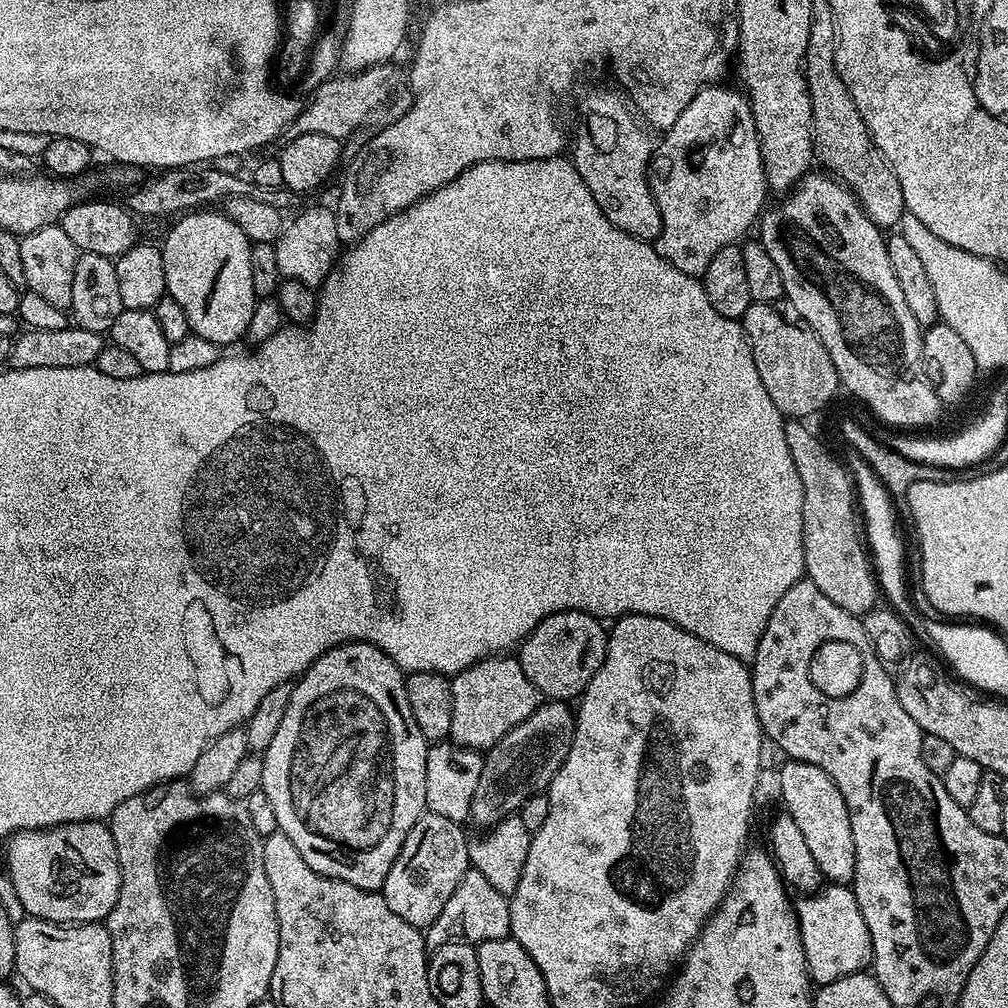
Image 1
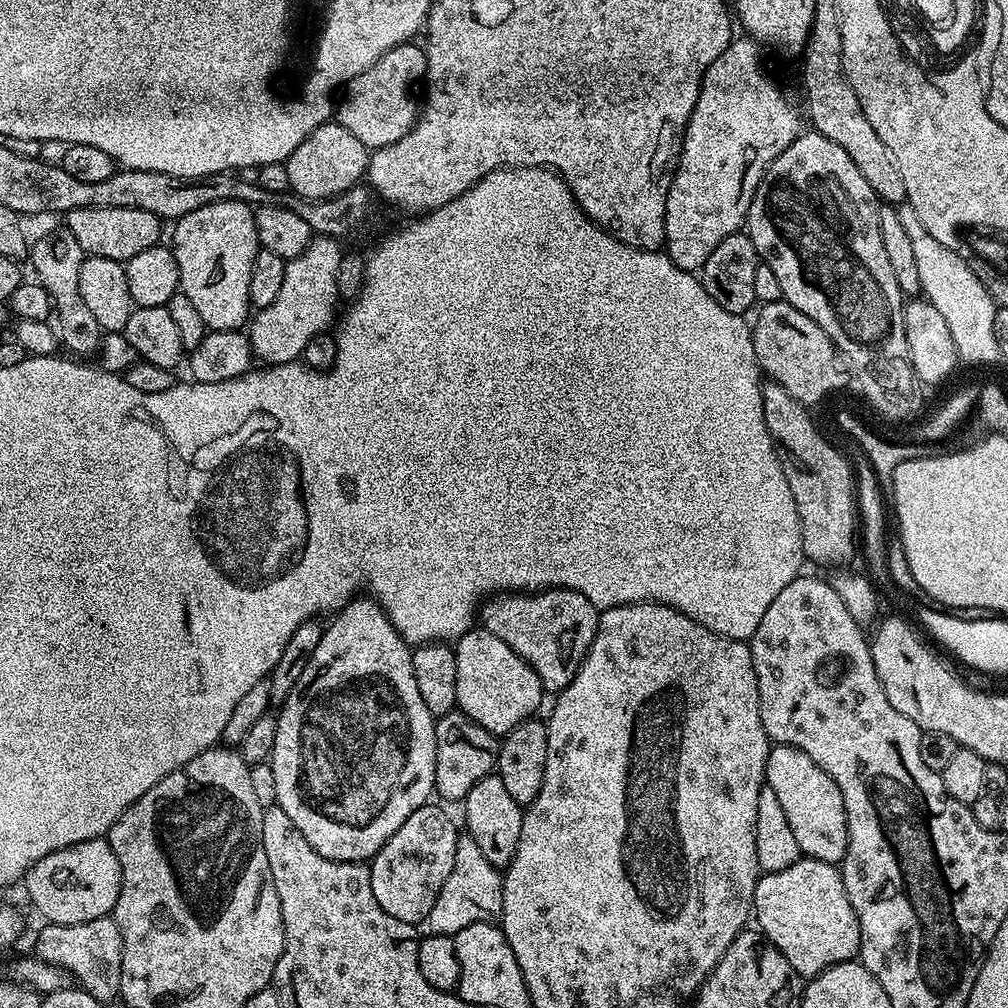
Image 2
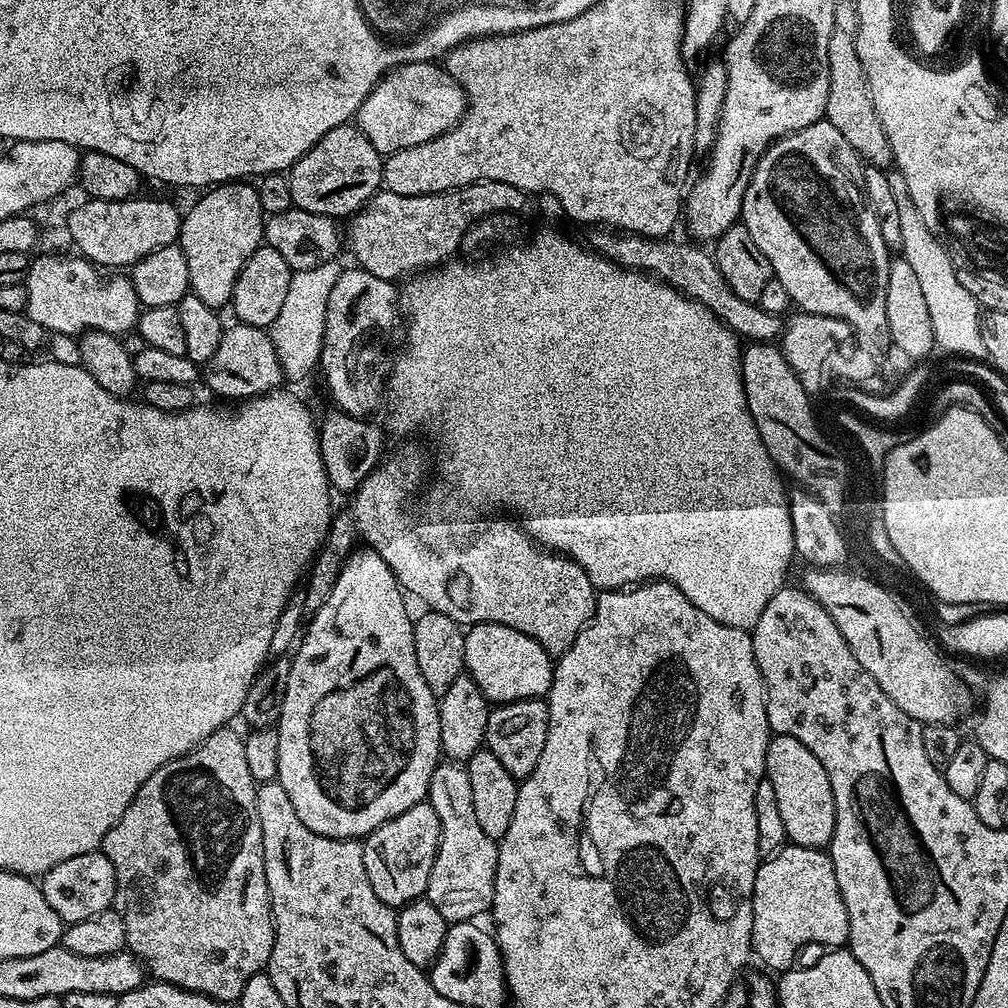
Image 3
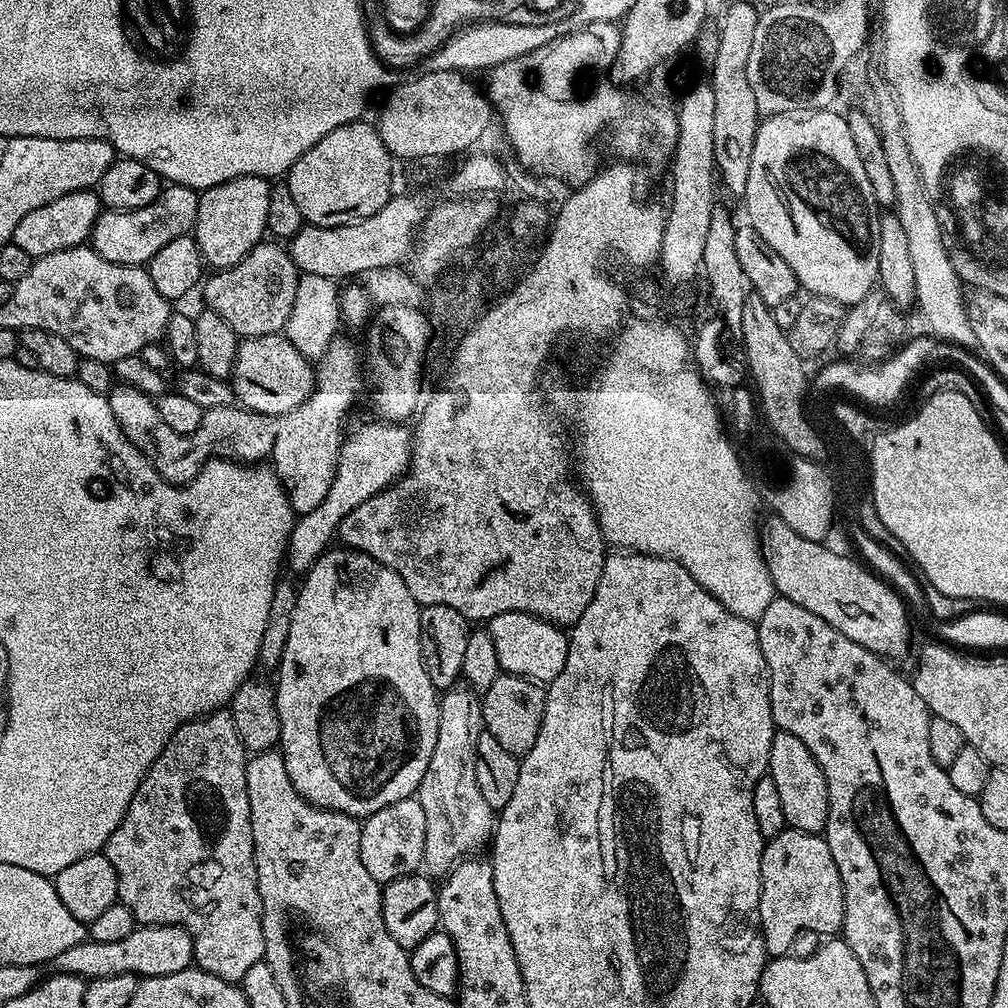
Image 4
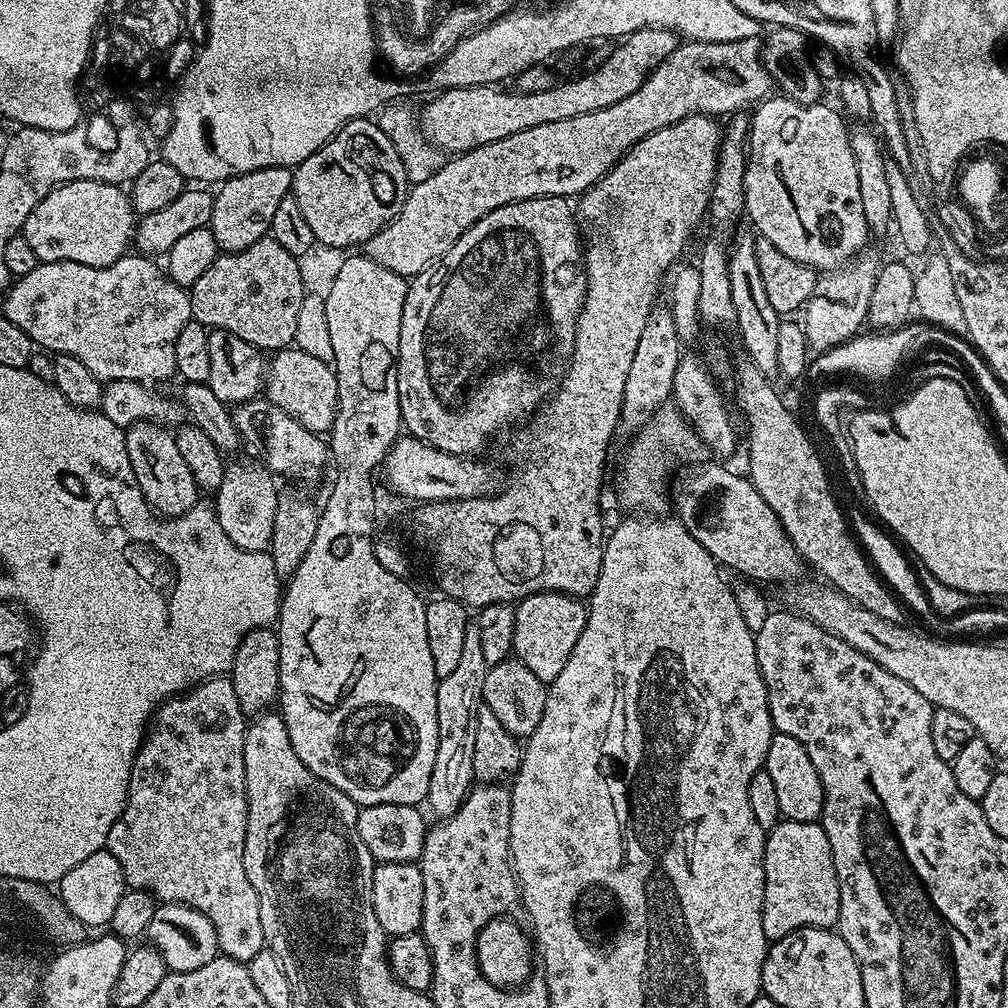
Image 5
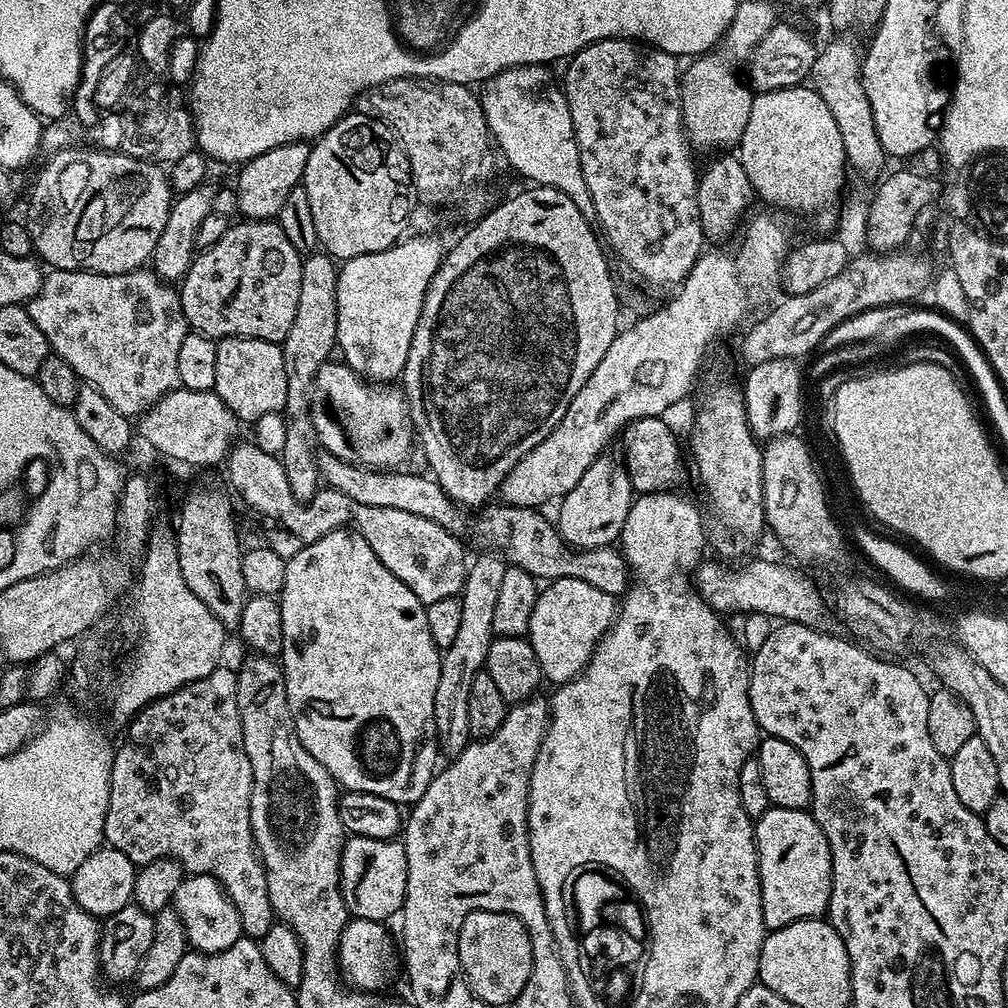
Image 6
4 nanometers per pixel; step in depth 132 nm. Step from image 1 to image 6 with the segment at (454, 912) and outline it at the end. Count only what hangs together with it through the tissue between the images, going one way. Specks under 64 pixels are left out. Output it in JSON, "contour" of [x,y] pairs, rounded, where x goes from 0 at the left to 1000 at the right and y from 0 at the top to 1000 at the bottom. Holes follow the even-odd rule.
{"contour":[[[495,551],[476,552],[472,557],[467,557],[463,564],[460,583],[455,587],[458,597],[458,618],[454,620],[454,629],[450,637],[439,644],[437,652],[437,668],[435,669],[435,685],[431,685],[431,712],[433,713],[433,725],[435,727],[435,742],[444,752],[451,752],[458,748],[458,744],[466,737],[464,725],[466,724],[466,681],[470,677],[473,667],[480,666],[482,649],[486,645],[490,634],[490,604],[494,597],[494,584],[498,581],[498,569],[502,563],[501,557]]]}

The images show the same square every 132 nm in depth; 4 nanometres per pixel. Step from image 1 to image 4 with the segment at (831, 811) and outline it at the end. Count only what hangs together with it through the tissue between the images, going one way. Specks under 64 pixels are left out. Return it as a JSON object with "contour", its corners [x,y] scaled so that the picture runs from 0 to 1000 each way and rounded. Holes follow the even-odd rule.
{"contour":[[[771,725],[764,740],[764,756],[761,769],[768,772],[768,780],[776,796],[776,808],[780,808],[780,818],[797,825],[816,826],[821,818],[821,781],[819,772],[800,739],[788,732],[788,728]]]}

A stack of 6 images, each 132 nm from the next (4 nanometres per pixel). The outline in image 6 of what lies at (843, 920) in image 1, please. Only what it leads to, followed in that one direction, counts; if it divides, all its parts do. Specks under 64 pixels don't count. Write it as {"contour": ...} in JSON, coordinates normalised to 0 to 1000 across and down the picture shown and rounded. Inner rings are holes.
{"contour":[[[763,801],[760,808],[753,810],[749,815],[750,823],[750,846],[752,847],[752,863],[754,864],[754,890],[756,891],[756,911],[758,912],[759,922],[765,923],[775,921],[776,919],[784,919],[784,915],[792,915],[793,913],[808,913],[816,910],[821,904],[821,896],[823,895],[823,883],[825,882],[825,852],[823,851],[823,839],[819,827],[815,827],[815,819],[812,819],[812,815],[807,812],[805,805],[793,802],[792,804],[784,804],[783,802]]]}

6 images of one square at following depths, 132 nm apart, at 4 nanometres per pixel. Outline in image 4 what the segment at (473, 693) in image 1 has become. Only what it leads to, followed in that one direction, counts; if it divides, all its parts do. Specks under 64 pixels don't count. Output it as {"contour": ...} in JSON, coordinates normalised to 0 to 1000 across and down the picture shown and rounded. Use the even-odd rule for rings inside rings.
{"contour":[[[503,607],[483,616],[482,622],[486,633],[490,633],[497,668],[531,675],[537,681],[547,679],[554,669],[558,669],[558,661],[562,661],[564,628],[557,620],[521,607]]]}

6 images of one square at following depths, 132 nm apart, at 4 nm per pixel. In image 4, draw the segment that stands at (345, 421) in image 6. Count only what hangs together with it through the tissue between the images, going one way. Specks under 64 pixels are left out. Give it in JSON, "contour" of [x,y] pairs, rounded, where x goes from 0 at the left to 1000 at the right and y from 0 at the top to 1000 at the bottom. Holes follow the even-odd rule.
{"contour":[[[273,329],[239,336],[228,380],[234,388],[235,398],[247,409],[280,415],[308,395],[313,382],[313,370],[311,358],[296,351],[292,339],[288,339],[285,333]]]}

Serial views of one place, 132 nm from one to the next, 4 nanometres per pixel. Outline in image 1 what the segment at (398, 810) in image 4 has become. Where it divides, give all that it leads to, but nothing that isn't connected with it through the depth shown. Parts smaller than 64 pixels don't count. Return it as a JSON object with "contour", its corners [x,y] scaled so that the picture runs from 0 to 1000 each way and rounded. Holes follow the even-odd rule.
{"contour":[[[425,806],[417,811],[417,814],[410,819],[407,827],[403,827],[403,835],[399,835],[399,843],[391,859],[387,859],[387,867],[383,867],[383,875],[379,882],[383,899],[387,899],[387,903],[391,903],[395,911],[399,911],[399,915],[407,915],[407,919],[423,923],[431,915],[431,911],[438,907],[438,899],[446,895],[446,887],[454,883],[454,875],[458,875],[458,871],[466,864],[464,851],[466,833],[465,830],[460,830],[460,823],[457,818],[446,815],[446,812],[438,812],[435,808]]]}

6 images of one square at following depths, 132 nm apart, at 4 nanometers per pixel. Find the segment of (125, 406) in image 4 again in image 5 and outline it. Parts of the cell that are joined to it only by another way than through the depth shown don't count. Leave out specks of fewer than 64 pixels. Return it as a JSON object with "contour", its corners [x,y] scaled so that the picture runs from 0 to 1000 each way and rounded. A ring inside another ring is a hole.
{"contour":[[[147,417],[133,419],[126,424],[123,438],[129,450],[133,474],[137,474],[137,482],[152,508],[163,514],[174,514],[184,512],[189,504],[194,503],[196,485],[192,470],[188,470],[188,462],[185,462],[181,449],[177,447],[174,432],[164,422]],[[257,459],[234,460],[225,465],[216,492],[230,500],[242,500],[242,504],[218,504],[216,511],[224,530],[238,544],[249,548],[261,548],[270,539],[272,530],[272,506],[276,506],[278,488],[271,469]]]}

